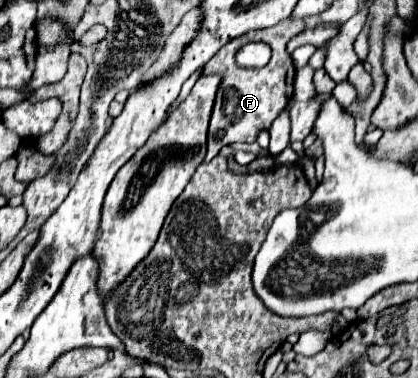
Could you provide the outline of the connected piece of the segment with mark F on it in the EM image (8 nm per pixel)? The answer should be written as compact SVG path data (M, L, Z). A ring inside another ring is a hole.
M285 18L283 22L279 22L267 30L253 30L253 32L247 32L239 38L233 38L231 42L227 42L227 46L223 46L223 50L219 50L219 54L215 54L215 58L211 58L205 64L203 74L223 76L223 82L219 84L217 98L213 104L209 134L207 134L207 154L211 154L211 158L215 158L219 154L219 150L227 144L255 142L257 132L261 128L269 128L271 122L279 116L279 112L287 106L287 102L293 96L295 68L291 64L289 54L285 52L285 44L289 42L289 38L293 38L295 34L299 34L303 30L305 30L303 20ZM251 40L263 40L271 46L273 54L271 54L271 60L267 66L263 66L263 68L239 68L233 64L233 54L237 52L237 48L245 42L251 42Z

